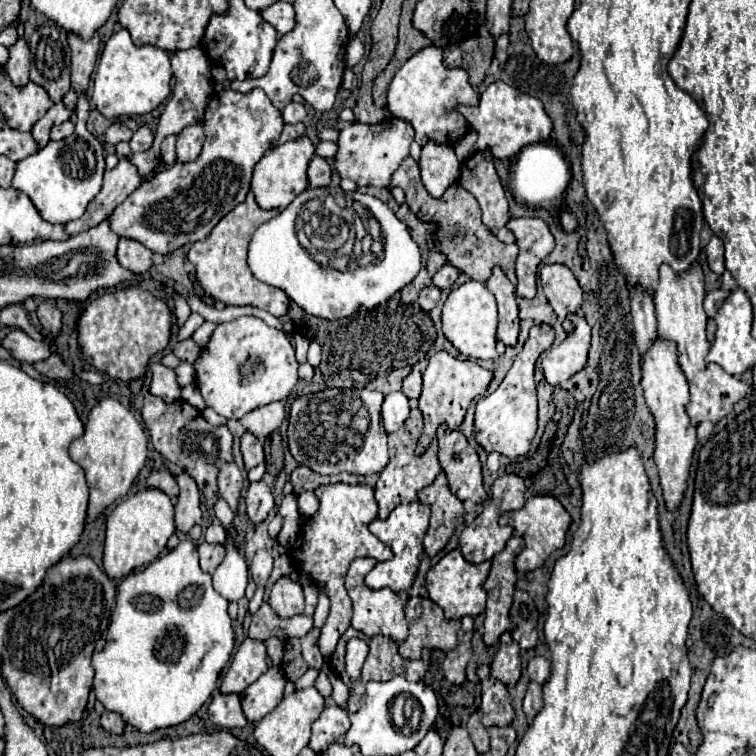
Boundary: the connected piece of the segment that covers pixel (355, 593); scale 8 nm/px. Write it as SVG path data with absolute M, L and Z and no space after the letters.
M356 558L350 564L350 570L346 574L346 590L354 602L354 618L352 618L352 626L360 632L364 632L368 638L376 636L376 634L384 634L390 636L396 644L402 644L408 636L408 622L405 618L404 604L400 602L400 598L396 592L392 590L370 590L364 584L364 576L376 566L378 562L374 558Z

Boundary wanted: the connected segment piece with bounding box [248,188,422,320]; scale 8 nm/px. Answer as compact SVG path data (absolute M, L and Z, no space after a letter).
M314 188L304 190L300 196L292 200L292 204L286 210L282 210L278 216L264 222L262 226L258 226L258 230L254 232L250 240L250 250L248 250L248 266L260 282L284 290L290 300L294 300L304 312L312 316L338 320L338 318L346 318L354 314L360 308L376 308L378 304L388 302L394 292L402 290L406 284L410 284L416 278L418 270L422 268L420 248L412 240L408 226L400 222L382 200L362 192L356 192L356 200L364 204L372 212L372 216L380 220L380 226L382 226L384 240L386 240L384 258L364 268L354 265L344 272L318 266L308 256L308 252L304 252L304 248L298 244L296 228L294 228L296 216L302 210L302 206L316 196L320 196L320 190L314 190Z

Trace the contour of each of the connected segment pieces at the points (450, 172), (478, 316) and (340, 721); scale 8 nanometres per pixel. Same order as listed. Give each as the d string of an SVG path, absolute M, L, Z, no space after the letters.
M428 142L422 146L420 176L432 198L440 198L460 178L460 162L448 144Z
M468 280L460 288L452 290L444 308L442 308L442 330L446 338L460 350L466 358L476 360L496 360L496 326L498 326L498 310L496 298L488 292L484 282Z
M332 704L326 706L320 718L312 724L312 738L310 738L310 748L320 754L324 748L328 748L332 742L336 742L340 736L344 736L350 728L350 718L348 712L342 710L340 706Z

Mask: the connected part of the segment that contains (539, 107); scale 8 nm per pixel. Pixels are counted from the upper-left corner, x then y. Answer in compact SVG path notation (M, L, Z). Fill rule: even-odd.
M506 82L490 84L482 92L478 106L458 106L458 112L464 114L468 120L468 126L478 132L476 150L490 148L492 156L500 158L500 160L514 158L520 152L520 148L524 148L526 144L548 140L550 132L552 132L552 120L544 112L542 100L528 96L528 94L508 86Z

